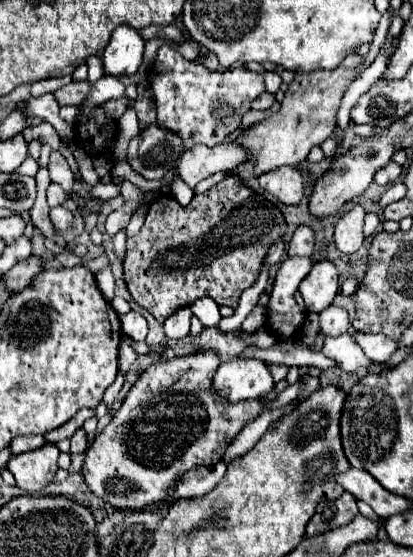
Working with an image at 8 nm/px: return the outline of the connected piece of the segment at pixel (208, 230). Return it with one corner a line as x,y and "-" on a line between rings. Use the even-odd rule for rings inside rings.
224,179
206,193
194,195
188,207
182,207
172,195
160,195
150,203
142,231
128,239
128,253
124,259
124,279
132,299
152,313
162,325
174,311
208,295
218,305
238,307
244,289
252,287
270,245
284,237
286,221
278,207
270,205
262,195
250,191
240,179

